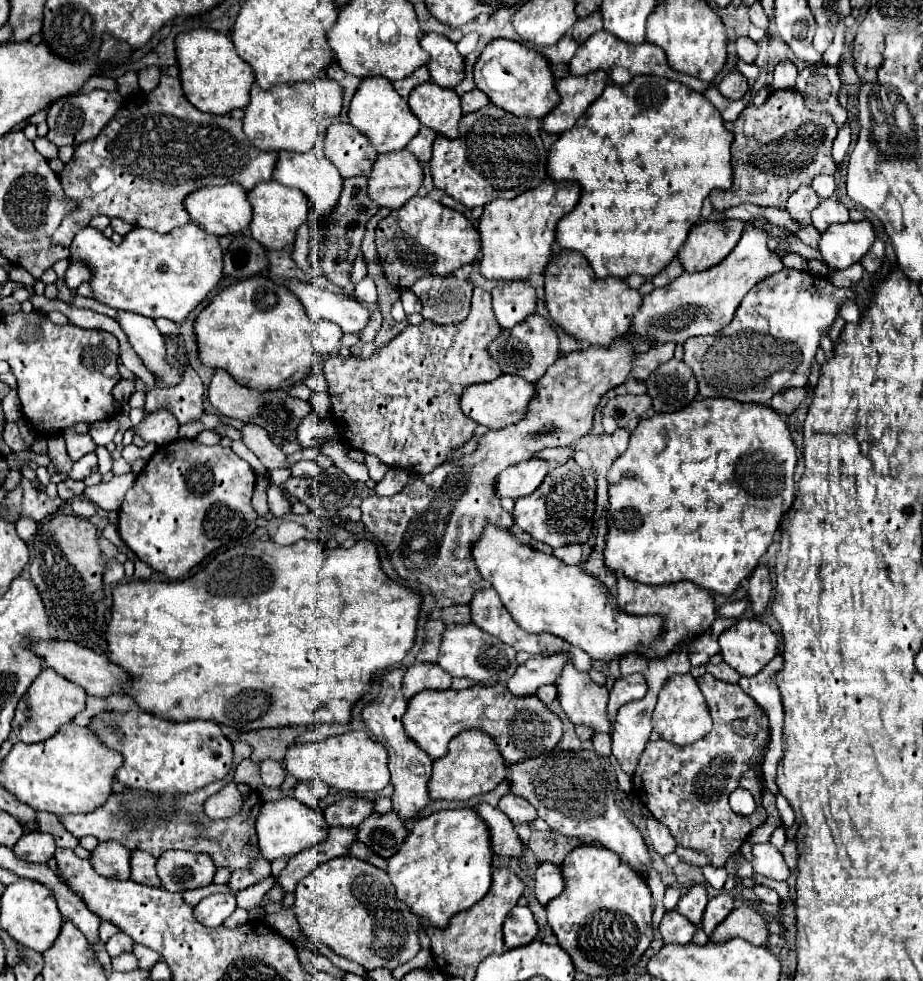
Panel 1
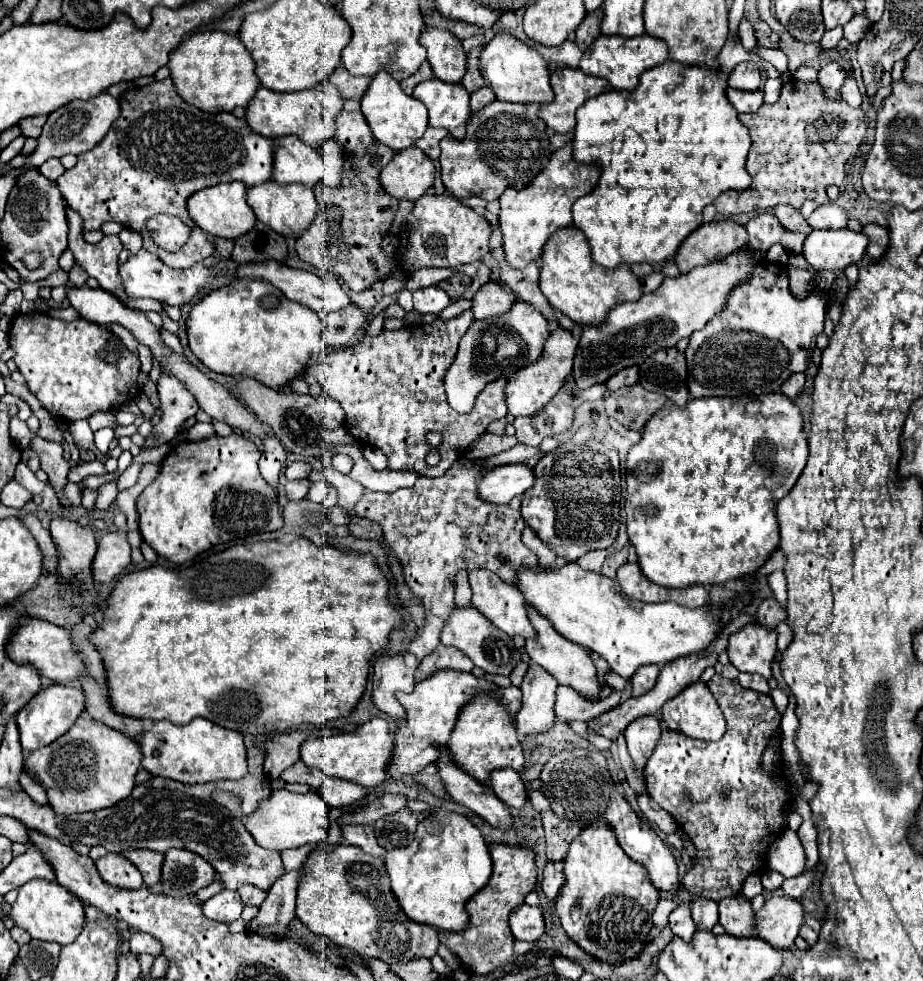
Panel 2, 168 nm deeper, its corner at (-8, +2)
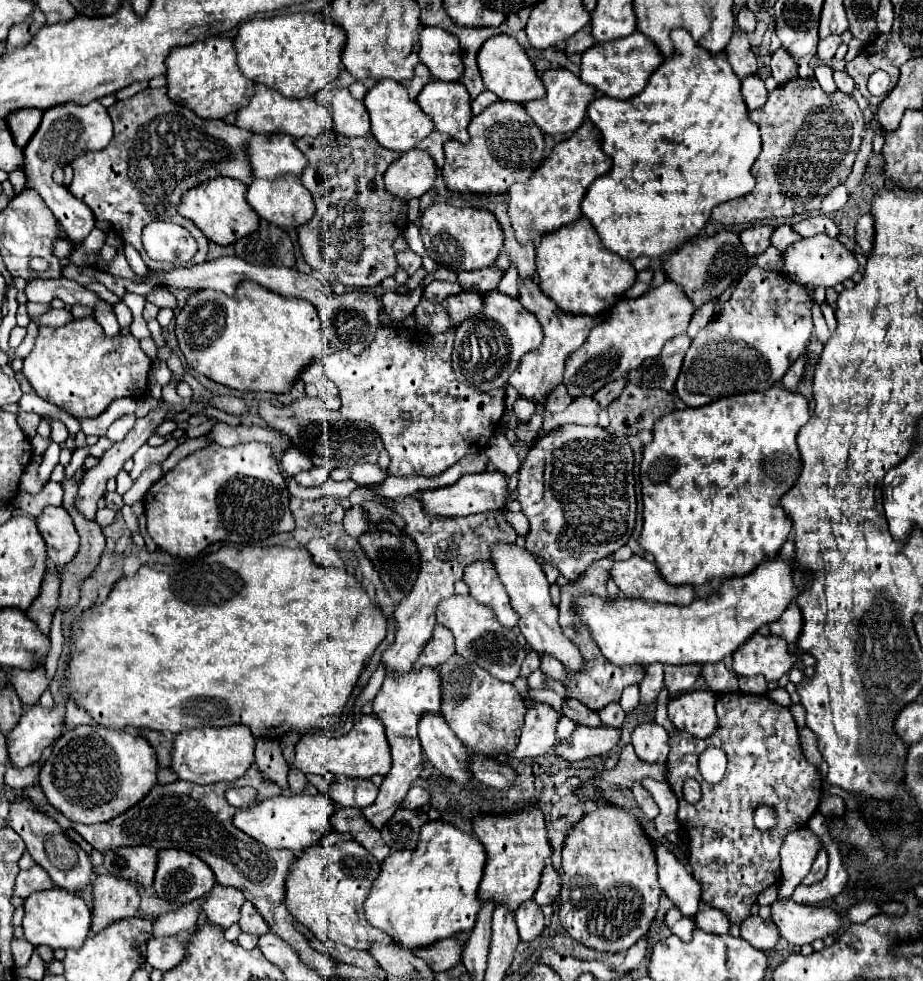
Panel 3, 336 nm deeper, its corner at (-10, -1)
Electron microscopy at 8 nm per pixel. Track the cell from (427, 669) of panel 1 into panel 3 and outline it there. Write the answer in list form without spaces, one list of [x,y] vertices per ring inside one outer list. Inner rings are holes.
[[[435,625],[433,637],[427,641],[427,647],[423,647],[419,659],[415,661],[413,671],[419,671],[419,667],[439,667],[441,663],[445,663],[451,655],[455,653],[455,643],[453,643],[453,635],[451,631],[447,631],[447,627],[443,625]]]

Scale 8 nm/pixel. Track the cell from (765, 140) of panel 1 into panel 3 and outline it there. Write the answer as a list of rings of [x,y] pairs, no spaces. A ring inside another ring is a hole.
[[[817,79],[779,85],[761,109],[751,111],[751,119],[759,125],[763,139],[763,151],[751,169],[757,185],[749,195],[713,209],[711,219],[721,225],[753,225],[761,219],[819,211],[823,197],[849,177],[865,129],[855,99],[841,91],[827,95]]]

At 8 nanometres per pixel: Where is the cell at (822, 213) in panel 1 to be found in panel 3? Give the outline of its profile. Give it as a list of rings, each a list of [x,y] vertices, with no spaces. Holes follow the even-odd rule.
[[[823,215],[805,219],[801,223],[795,223],[793,225],[793,231],[799,233],[801,237],[813,237],[813,235],[819,235],[819,233],[825,233],[829,237],[837,237],[839,235],[837,225],[829,217],[823,217]]]

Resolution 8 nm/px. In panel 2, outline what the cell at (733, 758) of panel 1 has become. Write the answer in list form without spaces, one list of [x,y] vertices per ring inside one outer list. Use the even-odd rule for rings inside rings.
[[[715,674],[707,682],[707,686],[727,720],[725,736],[717,742],[703,742],[691,740],[681,732],[665,730],[643,774],[647,794],[681,824],[683,832],[697,848],[693,868],[683,878],[685,888],[691,894],[719,902],[727,896],[737,894],[749,874],[765,868],[765,852],[769,844],[773,844],[773,840],[783,832],[783,810],[791,804],[791,786],[782,769],[777,774],[763,774],[761,770],[761,752],[769,744],[771,734],[781,724],[781,714],[777,712],[771,694],[741,688],[737,680],[727,680],[719,674]]]

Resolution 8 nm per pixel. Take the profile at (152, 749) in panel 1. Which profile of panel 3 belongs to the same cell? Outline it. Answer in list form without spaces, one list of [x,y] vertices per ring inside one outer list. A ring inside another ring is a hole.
[[[229,725],[221,729],[189,729],[175,737],[171,769],[183,779],[199,785],[217,781],[235,781],[255,763],[255,737],[245,725]]]

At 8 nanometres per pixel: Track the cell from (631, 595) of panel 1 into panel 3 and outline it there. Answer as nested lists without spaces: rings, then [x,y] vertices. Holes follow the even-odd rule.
[[[631,555],[625,561],[615,561],[609,573],[619,591],[631,599],[689,605],[695,597],[691,585],[667,585],[655,563],[639,555]]]

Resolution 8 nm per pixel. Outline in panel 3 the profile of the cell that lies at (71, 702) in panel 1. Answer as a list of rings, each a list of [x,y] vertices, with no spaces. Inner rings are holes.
[[[33,705],[27,709],[19,723],[7,735],[7,753],[9,763],[17,769],[25,769],[39,761],[45,747],[49,747],[63,733],[65,709],[53,707],[51,711]]]

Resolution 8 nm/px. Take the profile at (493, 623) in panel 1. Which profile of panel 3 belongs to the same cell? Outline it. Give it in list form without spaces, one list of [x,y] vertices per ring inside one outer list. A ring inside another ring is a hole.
[[[475,561],[475,563],[467,565],[463,581],[469,587],[469,595],[475,597],[479,603],[489,605],[493,609],[495,617],[499,619],[499,623],[503,623],[503,627],[511,629],[517,625],[519,617],[511,609],[509,595],[507,595],[503,583],[499,581],[497,571],[491,561]]]

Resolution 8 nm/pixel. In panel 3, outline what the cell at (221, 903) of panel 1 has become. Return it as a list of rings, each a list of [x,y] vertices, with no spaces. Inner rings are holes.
[[[215,885],[211,893],[205,897],[205,901],[201,903],[201,909],[213,925],[227,929],[239,921],[239,909],[243,901],[245,901],[243,891],[235,887]]]

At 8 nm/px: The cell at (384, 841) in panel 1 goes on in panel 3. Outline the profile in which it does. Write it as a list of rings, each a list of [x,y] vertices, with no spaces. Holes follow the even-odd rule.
[[[397,809],[395,815],[385,823],[381,829],[383,841],[393,849],[413,849],[419,841],[419,829],[429,821],[427,813],[417,809],[417,811],[407,811],[407,809]]]

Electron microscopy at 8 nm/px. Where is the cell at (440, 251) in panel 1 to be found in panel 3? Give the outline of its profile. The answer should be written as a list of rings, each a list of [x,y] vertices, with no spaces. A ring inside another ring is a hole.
[[[433,203],[427,207],[419,221],[421,237],[429,257],[445,269],[451,271],[475,271],[491,267],[503,247],[503,229],[495,215],[487,209],[453,207],[447,203]]]

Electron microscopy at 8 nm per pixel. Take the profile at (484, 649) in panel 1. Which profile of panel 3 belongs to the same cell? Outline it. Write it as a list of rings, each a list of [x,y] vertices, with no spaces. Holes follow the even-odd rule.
[[[451,595],[437,603],[435,615],[441,625],[445,625],[453,631],[455,649],[461,657],[479,665],[481,669],[489,671],[493,677],[497,677],[501,681],[513,683],[515,677],[519,677],[519,669],[525,659],[525,649],[517,641],[517,635],[511,629],[505,629],[497,621],[491,607],[475,601],[471,595]]]

